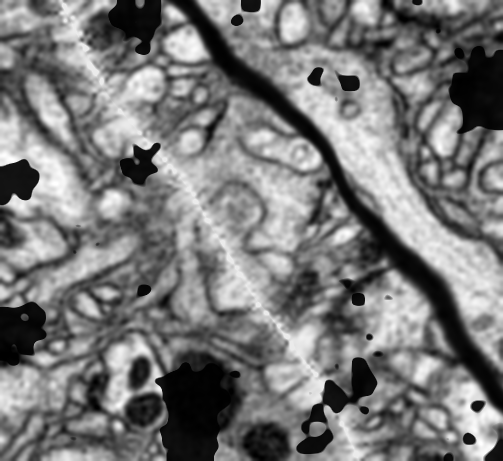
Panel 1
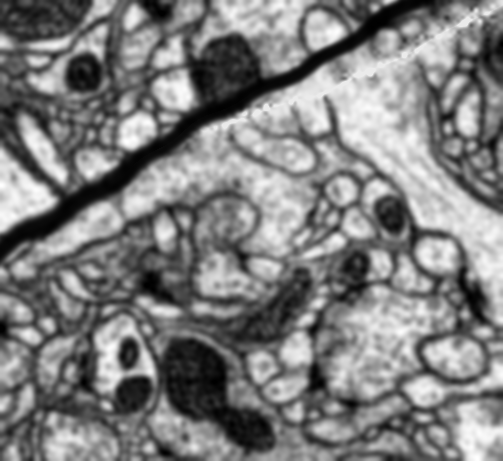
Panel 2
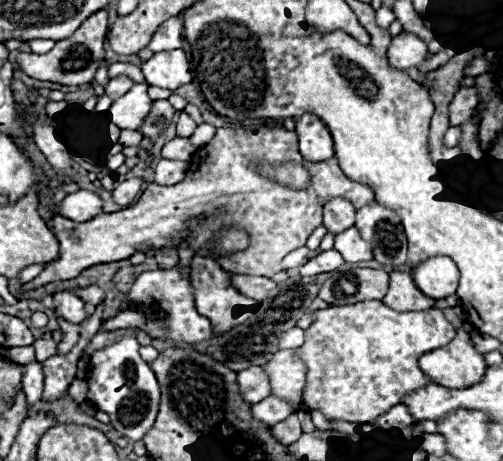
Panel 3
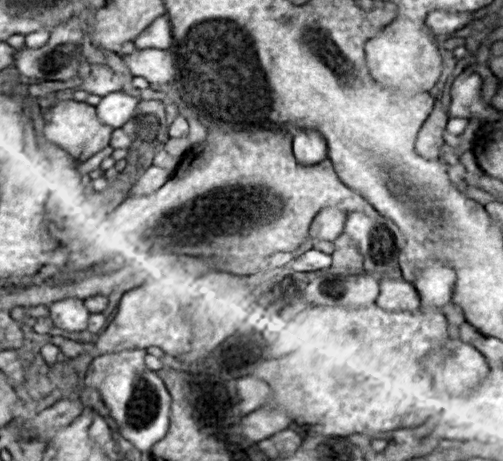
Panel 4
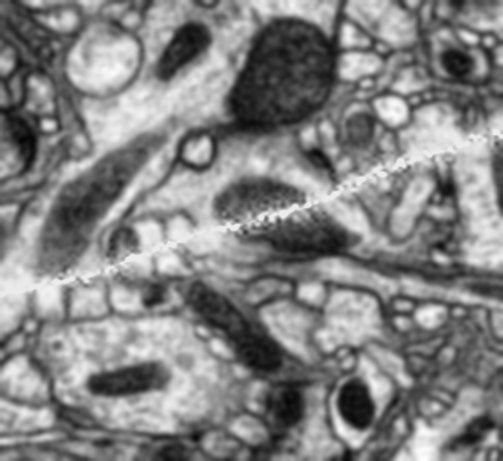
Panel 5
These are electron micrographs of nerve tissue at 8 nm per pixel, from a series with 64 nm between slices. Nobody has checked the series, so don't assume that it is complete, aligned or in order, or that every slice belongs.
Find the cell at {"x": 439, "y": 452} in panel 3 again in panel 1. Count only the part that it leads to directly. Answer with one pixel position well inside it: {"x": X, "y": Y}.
{"x": 438, "y": 418}

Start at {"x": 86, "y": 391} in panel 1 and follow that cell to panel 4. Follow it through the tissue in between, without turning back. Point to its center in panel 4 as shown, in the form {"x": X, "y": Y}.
{"x": 100, "y": 408}

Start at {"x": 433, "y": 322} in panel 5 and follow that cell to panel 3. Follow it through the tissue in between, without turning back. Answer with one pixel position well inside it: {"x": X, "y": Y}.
{"x": 70, "y": 307}

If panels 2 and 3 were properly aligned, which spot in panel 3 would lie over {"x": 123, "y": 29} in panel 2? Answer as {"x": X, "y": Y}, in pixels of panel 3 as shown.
{"x": 125, "y": 13}

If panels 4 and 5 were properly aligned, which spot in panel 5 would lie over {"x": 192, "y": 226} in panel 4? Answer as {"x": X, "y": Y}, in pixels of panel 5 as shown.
{"x": 293, "y": 230}

